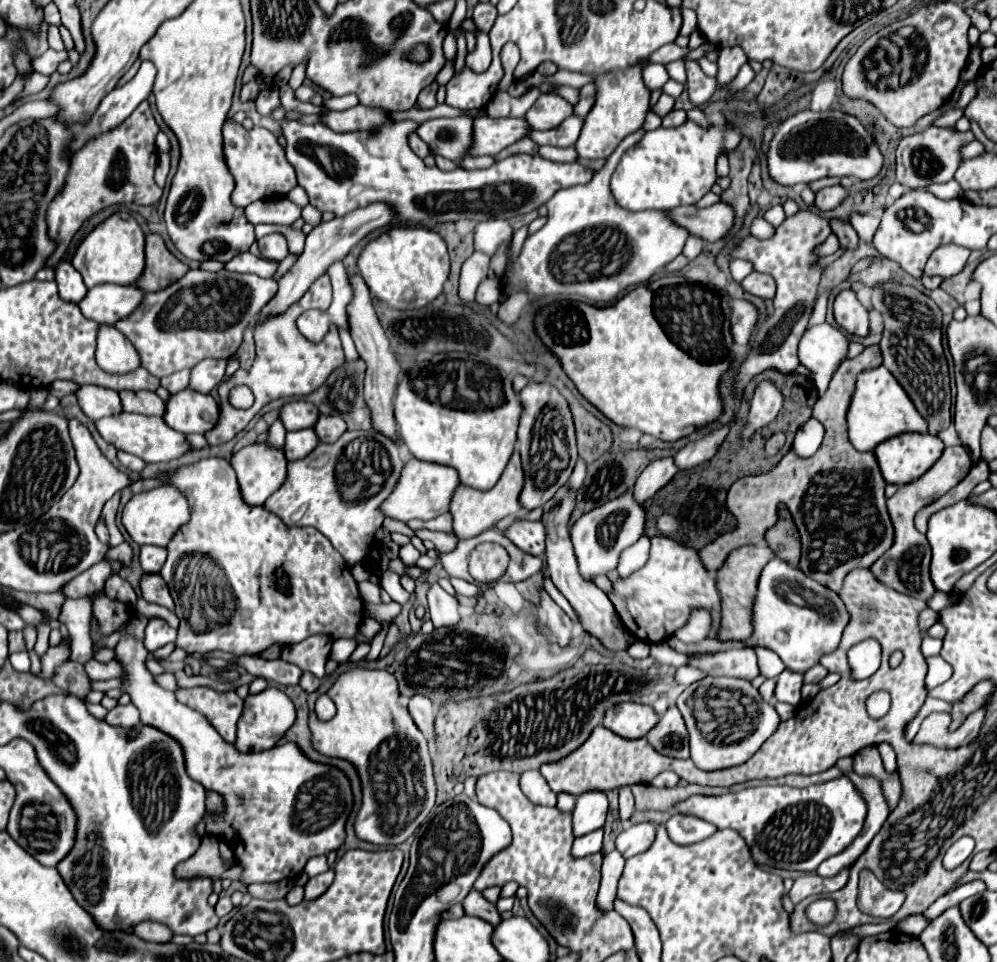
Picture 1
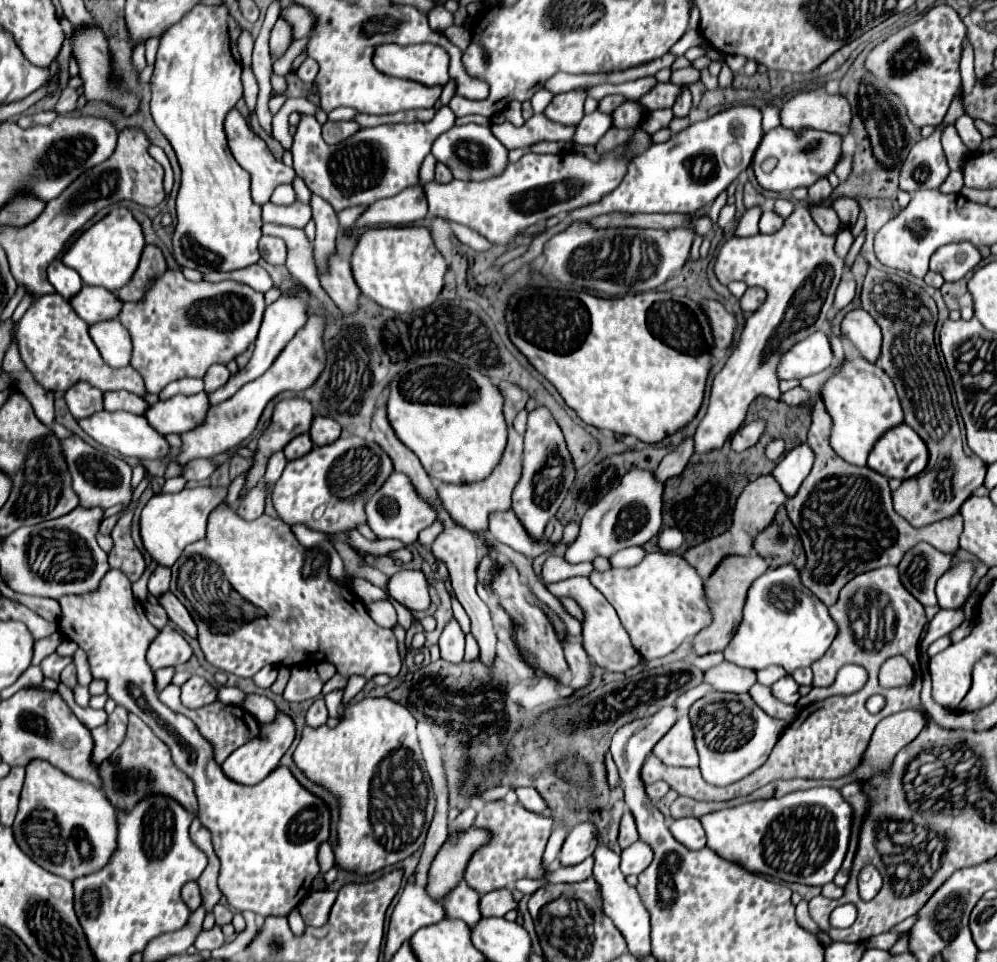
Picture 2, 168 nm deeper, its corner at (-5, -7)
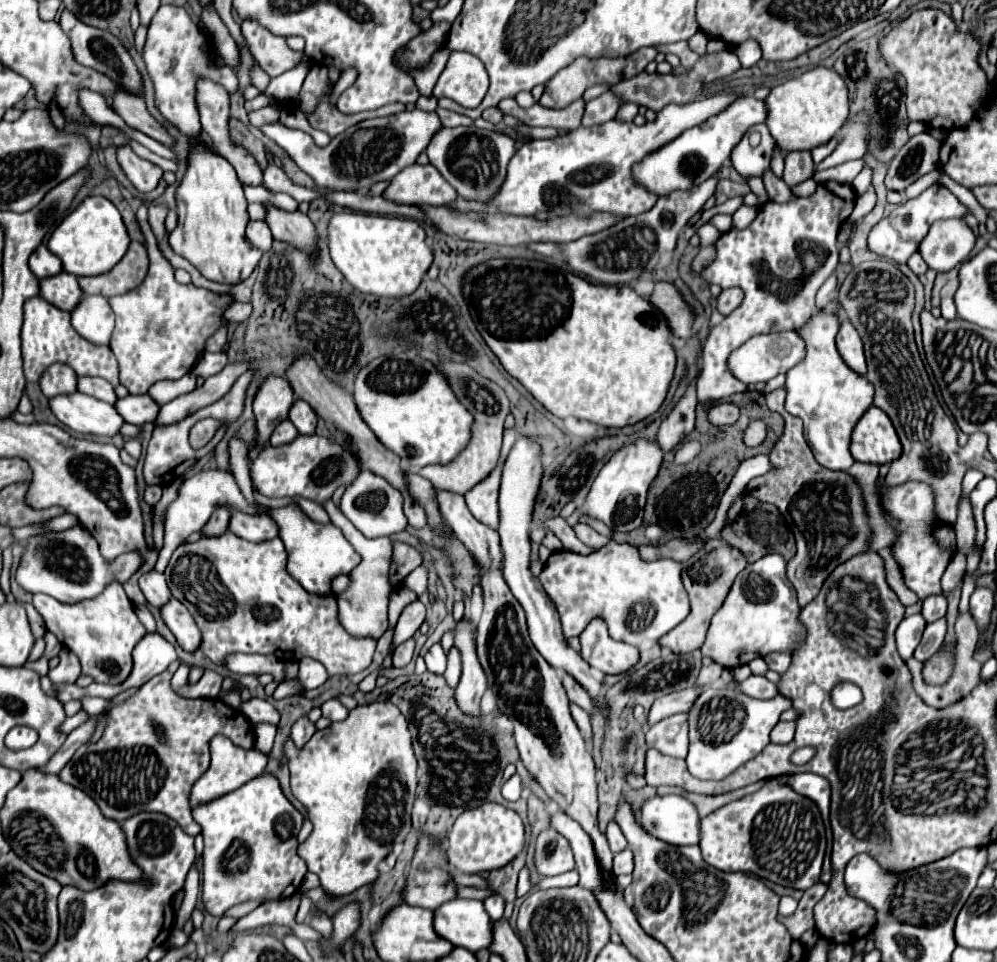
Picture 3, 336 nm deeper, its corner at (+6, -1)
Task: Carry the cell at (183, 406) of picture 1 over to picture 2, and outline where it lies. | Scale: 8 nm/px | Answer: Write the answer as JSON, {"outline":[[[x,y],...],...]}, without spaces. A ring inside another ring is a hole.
{"outline":[[[199,392],[193,396],[173,396],[169,400],[159,400],[151,404],[149,412],[143,416],[159,434],[183,434],[203,422],[207,408],[207,394]]]}

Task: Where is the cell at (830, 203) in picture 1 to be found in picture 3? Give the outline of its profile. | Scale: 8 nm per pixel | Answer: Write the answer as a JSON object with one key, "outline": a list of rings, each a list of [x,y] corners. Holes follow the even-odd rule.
{"outline":[[[802,150],[802,152],[786,152],[784,154],[784,182],[788,186],[798,186],[804,180],[810,180],[814,176],[814,162],[812,154]]]}

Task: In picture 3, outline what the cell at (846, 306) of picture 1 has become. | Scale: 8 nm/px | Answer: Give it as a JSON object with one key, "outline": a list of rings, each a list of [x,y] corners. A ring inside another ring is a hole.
{"outline":[[[844,320],[844,322],[840,324],[838,336],[836,336],[836,346],[838,346],[844,362],[846,362],[852,370],[858,370],[858,374],[866,374],[864,344],[862,344],[862,338],[858,336],[858,330],[852,326],[850,320]]]}

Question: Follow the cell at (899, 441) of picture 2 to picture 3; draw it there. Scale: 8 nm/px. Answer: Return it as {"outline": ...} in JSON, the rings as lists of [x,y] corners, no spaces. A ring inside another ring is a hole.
{"outline":[[[872,406],[860,418],[852,434],[850,452],[856,462],[878,466],[890,464],[902,456],[900,438],[884,410]]]}

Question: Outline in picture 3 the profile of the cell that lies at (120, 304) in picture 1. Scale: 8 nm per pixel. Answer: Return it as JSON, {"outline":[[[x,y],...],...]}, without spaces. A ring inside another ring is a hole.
{"outline":[[[60,272],[48,280],[40,280],[40,296],[44,296],[50,304],[58,306],[60,310],[72,312],[82,300],[84,292],[74,274]]]}

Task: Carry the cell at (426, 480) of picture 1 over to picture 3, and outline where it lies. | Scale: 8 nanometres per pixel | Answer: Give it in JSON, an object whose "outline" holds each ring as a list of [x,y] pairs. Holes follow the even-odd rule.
{"outline":[[[362,470],[362,474],[354,480],[354,484],[346,488],[340,510],[354,526],[358,526],[358,530],[366,538],[378,538],[378,536],[392,536],[406,530],[408,520],[406,520],[406,514],[402,512],[402,504],[404,504],[404,498],[398,488],[394,488],[386,478],[370,470]]]}

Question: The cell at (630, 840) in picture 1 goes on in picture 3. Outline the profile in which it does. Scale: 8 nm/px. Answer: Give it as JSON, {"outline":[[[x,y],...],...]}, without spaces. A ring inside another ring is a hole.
{"outline":[[[628,848],[622,850],[622,852],[618,852],[618,854],[614,854],[612,872],[614,872],[616,876],[620,876],[620,874],[630,874],[632,868],[634,868],[634,860],[632,860],[632,852],[630,852]]]}

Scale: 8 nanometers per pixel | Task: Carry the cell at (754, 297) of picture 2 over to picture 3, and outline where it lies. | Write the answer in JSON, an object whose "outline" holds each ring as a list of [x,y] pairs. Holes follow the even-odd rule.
{"outline":[[[728,288],[728,290],[722,290],[722,294],[718,296],[716,306],[718,306],[720,314],[728,316],[732,310],[736,310],[740,306],[742,298],[744,298],[744,292],[740,288]]]}

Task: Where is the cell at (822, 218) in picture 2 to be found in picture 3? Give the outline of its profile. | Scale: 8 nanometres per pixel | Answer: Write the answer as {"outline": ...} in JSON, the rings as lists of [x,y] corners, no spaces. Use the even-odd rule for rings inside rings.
{"outline":[[[768,172],[764,178],[764,186],[766,186],[766,192],[770,196],[772,202],[790,202],[790,200],[796,200],[798,196],[792,192],[790,186],[786,186],[784,180],[776,178],[772,172]]]}

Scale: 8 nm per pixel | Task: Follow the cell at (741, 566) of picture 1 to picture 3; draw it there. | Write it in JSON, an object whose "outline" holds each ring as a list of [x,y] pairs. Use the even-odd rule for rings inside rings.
{"outline":[[[720,538],[708,540],[704,544],[704,548],[698,550],[698,554],[694,554],[694,558],[690,558],[690,562],[684,562],[682,580],[684,580],[684,586],[688,590],[692,610],[690,610],[688,618],[678,624],[678,628],[674,628],[670,634],[660,638],[660,644],[668,646],[676,654],[678,652],[694,652],[694,650],[698,650],[706,640],[706,632],[708,632],[712,616],[724,604],[724,600],[726,600],[726,596],[728,596],[728,592],[732,588],[734,578],[746,568],[746,564],[748,562],[746,562],[744,554],[738,548],[732,548],[730,544],[726,544]]]}

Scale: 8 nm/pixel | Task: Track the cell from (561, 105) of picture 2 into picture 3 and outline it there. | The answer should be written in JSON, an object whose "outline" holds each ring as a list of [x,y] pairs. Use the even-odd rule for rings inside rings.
{"outline":[[[644,48],[644,50],[638,50],[630,56],[624,56],[624,58],[576,58],[570,66],[562,68],[548,84],[546,84],[546,90],[542,94],[542,98],[538,100],[540,106],[544,108],[566,108],[568,104],[572,104],[574,100],[582,98],[584,90],[590,88],[590,86],[596,86],[596,84],[618,84],[620,80],[626,80],[626,78],[632,78],[636,74],[640,74],[648,62],[652,62],[656,58],[656,48]]]}

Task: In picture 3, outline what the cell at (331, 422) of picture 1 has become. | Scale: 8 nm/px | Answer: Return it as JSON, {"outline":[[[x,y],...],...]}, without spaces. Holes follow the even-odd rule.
{"outline":[[[296,400],[294,406],[290,408],[290,422],[296,426],[296,430],[300,434],[314,434],[318,418],[314,414],[314,410],[310,408],[310,404],[306,404],[304,400]]]}

